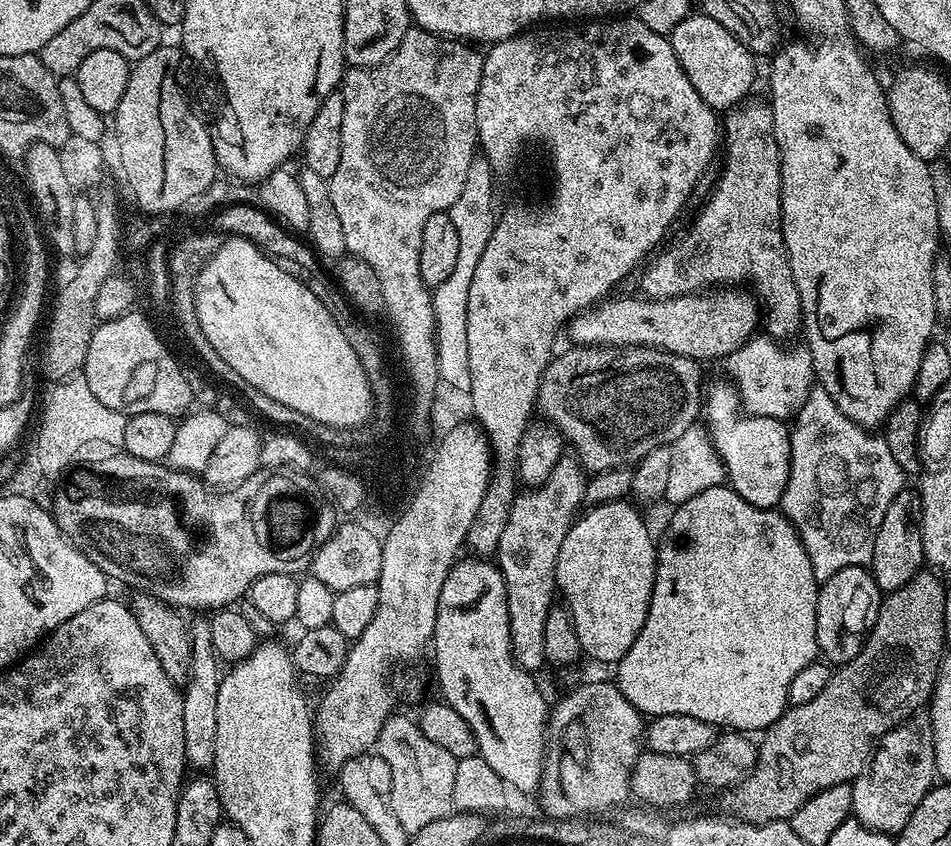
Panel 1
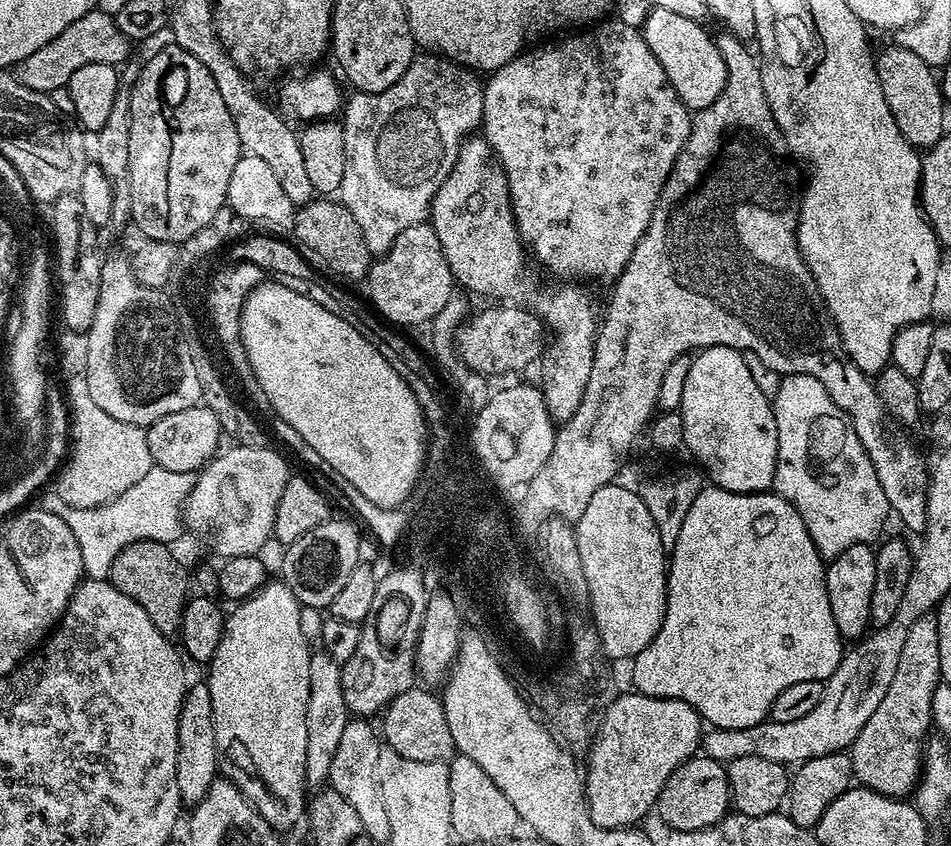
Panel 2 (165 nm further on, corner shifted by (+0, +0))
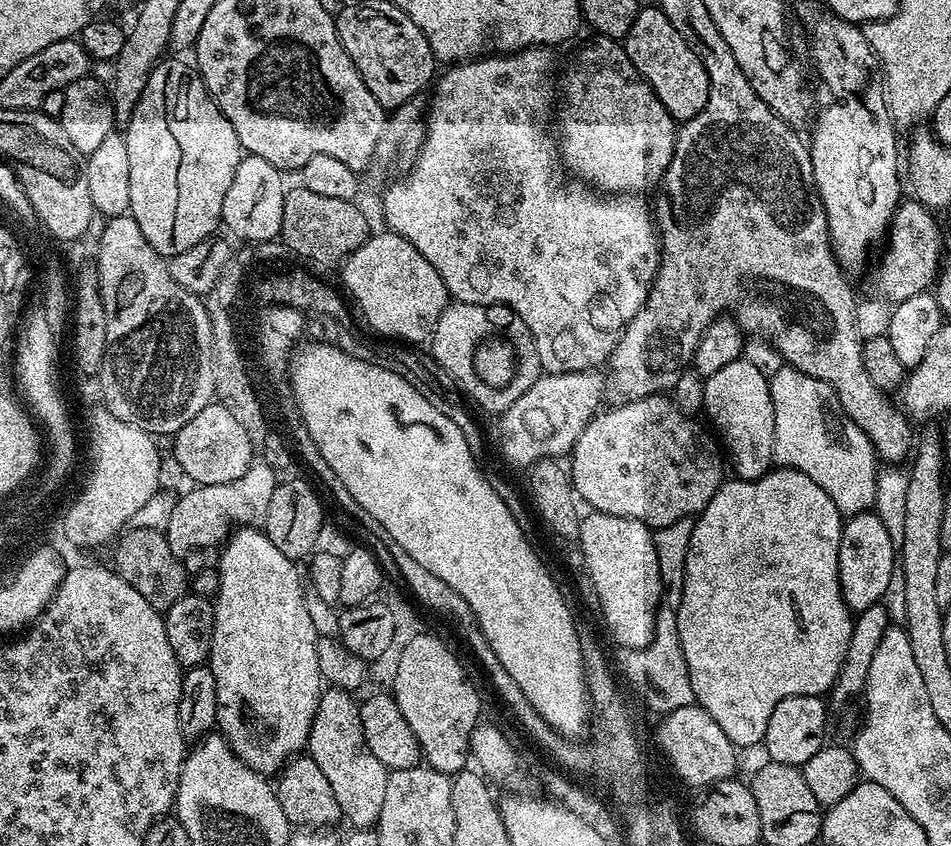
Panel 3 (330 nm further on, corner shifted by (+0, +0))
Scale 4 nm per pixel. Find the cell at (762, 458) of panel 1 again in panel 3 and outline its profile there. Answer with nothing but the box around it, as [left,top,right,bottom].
[703,359,774,480]

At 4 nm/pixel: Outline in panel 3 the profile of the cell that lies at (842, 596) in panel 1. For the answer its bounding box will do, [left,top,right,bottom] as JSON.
[838,511,898,614]

